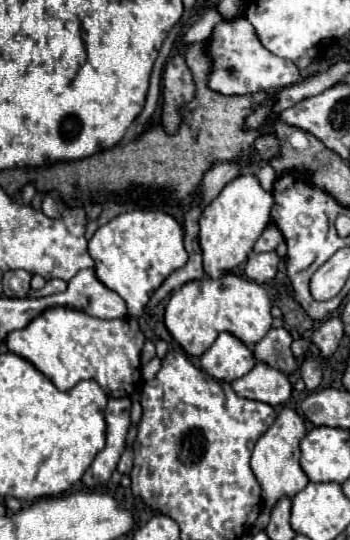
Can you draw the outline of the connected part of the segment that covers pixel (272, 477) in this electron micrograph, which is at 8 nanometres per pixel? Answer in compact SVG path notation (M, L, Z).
M284 407L278 413L272 427L266 433L262 433L260 439L256 441L256 447L252 451L252 471L256 473L262 485L262 499L266 507L274 507L274 503L278 501L278 495L292 497L308 485L308 477L300 467L300 441L304 439L304 435L306 435L304 417L298 411Z

